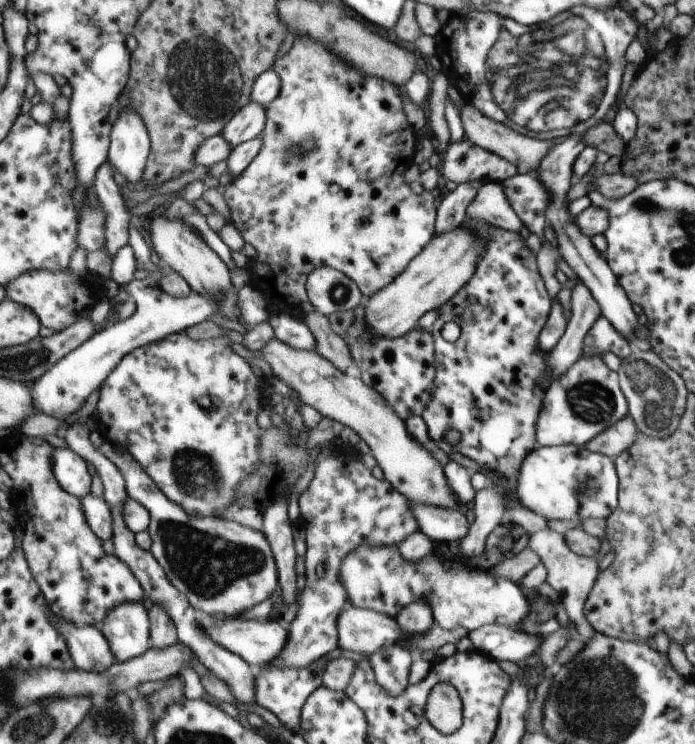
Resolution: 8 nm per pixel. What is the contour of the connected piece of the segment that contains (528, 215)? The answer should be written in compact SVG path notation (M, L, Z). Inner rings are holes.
M515 173L499 182L511 210L519 217L528 232L537 236L539 243L546 240L543 228L547 225L544 210L551 202L551 192L533 173Z

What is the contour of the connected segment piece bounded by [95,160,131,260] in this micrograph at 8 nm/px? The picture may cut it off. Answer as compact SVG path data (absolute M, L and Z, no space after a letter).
M106 160L97 171L95 182L95 192L105 213L105 252L111 260L118 248L127 242L127 226L131 216L113 181L113 169Z

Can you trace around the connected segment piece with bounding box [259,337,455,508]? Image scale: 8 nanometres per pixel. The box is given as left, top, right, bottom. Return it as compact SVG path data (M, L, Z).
M271 337L259 350L269 364L272 376L282 380L301 403L308 404L322 418L348 426L369 447L384 480L411 503L455 508L443 468L433 459L428 448L414 439L406 423L385 402L385 397L367 386L361 378L345 375L317 351L297 350Z

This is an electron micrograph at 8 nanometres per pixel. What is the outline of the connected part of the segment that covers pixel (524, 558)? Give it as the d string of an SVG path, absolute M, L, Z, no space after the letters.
M524 547L519 553L513 555L512 558L502 561L501 563L483 566L487 568L488 574L494 577L501 577L513 582L520 581L531 568L535 568L539 564L540 558L531 547Z

